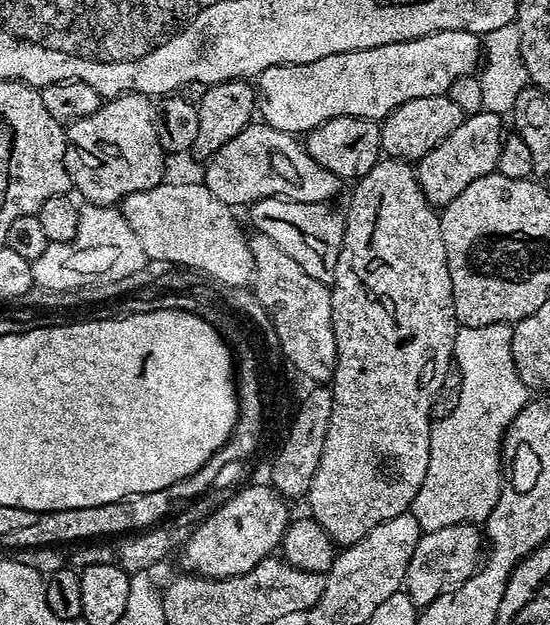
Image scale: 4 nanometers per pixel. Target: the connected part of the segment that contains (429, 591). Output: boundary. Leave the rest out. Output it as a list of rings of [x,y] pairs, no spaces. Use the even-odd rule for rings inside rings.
[[[474,524],[441,527],[441,531],[423,533],[409,559],[407,574],[403,580],[409,599],[416,607],[426,607],[443,593],[455,589],[481,568],[485,556],[485,537]]]

